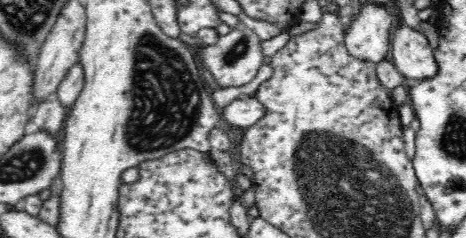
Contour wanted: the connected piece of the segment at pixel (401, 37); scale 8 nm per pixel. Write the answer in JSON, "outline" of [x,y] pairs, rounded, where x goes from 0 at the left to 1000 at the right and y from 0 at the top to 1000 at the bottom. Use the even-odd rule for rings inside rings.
{"outline":[[[861,97],[856,118],[848,126],[843,210],[839,210],[839,227],[843,227],[841,261],[869,328],[891,328],[891,336],[899,340],[929,324],[940,294],[931,214],[933,210],[921,193],[921,176],[910,143],[886,126],[886,118],[880,118],[873,101]]]}

